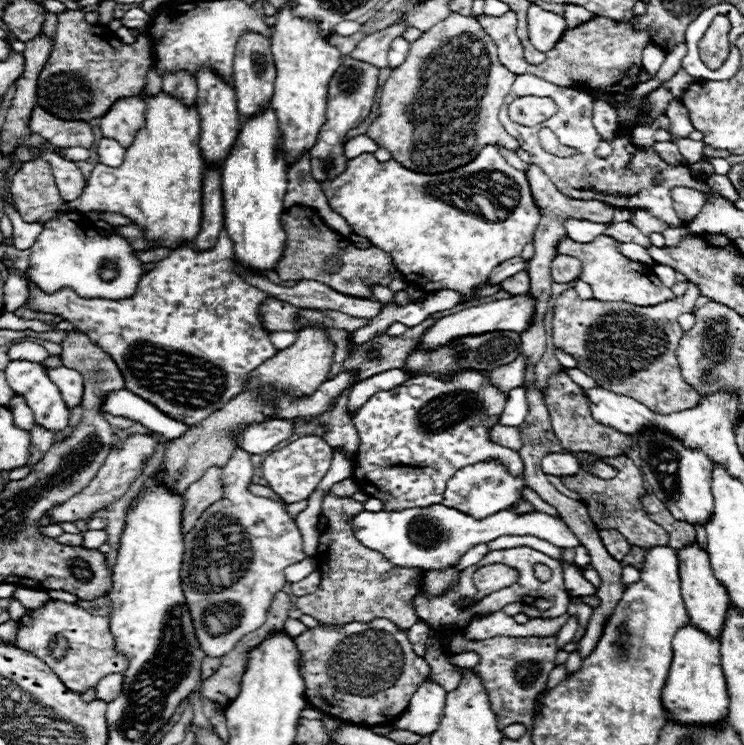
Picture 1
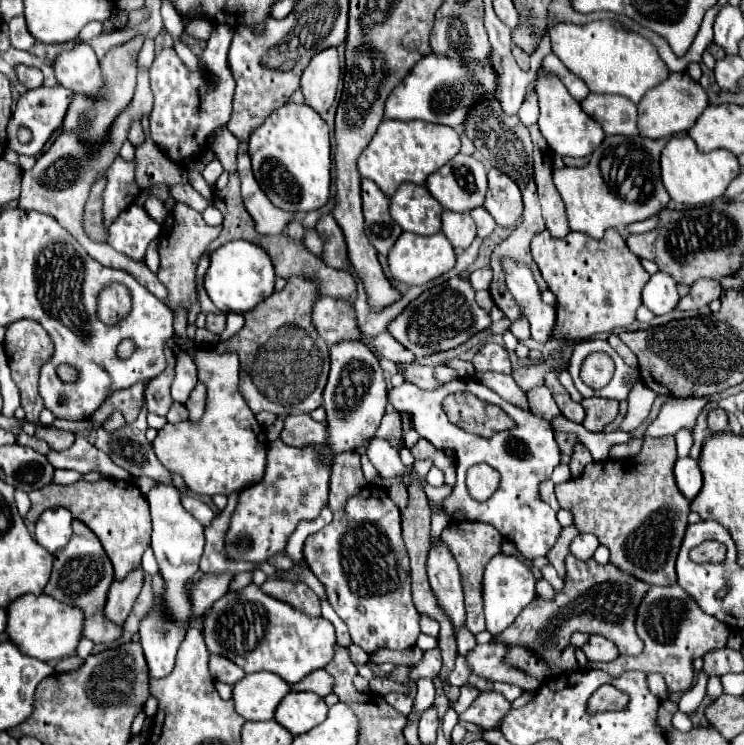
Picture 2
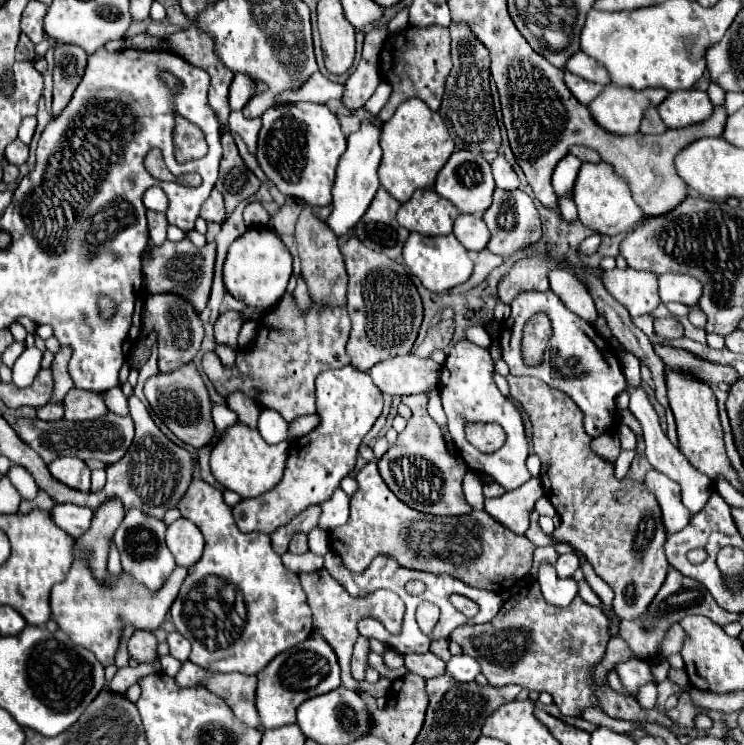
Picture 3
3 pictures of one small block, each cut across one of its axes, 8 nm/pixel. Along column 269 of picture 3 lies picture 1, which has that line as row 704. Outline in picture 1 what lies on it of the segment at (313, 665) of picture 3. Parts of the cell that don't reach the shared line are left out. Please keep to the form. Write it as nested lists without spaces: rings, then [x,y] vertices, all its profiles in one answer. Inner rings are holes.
[[[694,624],[678,628],[674,640],[674,660],[666,688],[662,690],[662,702],[670,712],[670,720],[686,724],[714,724],[728,716],[728,690],[720,666],[720,640],[708,636]]]

